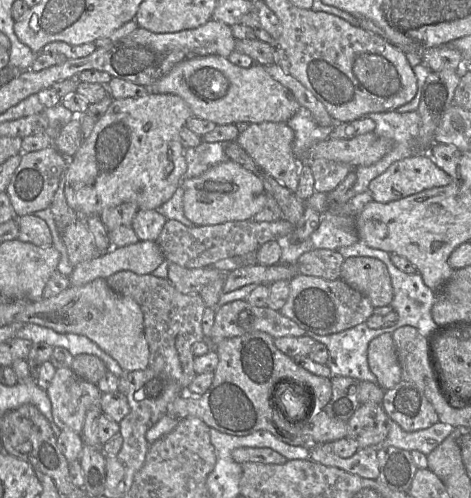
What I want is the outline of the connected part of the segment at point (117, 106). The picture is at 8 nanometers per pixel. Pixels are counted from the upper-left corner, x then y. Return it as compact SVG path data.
M148 92L137 98L113 99L105 114L96 121L91 134L68 159L64 171L64 193L69 207L82 218L100 216L104 209L126 202L135 203L141 210L157 210L179 186L182 187L187 164L179 132L191 116L188 104L175 94Z

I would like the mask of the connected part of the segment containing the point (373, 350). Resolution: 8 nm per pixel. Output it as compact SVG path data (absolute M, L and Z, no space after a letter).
M383 333L369 342L367 362L377 378L378 385L384 391L393 388L402 380L401 367L391 333Z

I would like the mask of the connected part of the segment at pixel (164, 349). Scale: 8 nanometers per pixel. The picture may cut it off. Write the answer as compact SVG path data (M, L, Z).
M119 271L110 277L106 279L107 284L109 287L115 291L118 294L131 297L140 307L142 313L143 313L143 320L144 320L144 336L146 338L146 341L148 343L149 348L149 359L148 359L148 367L159 372L163 372L173 379L177 380L180 385L185 390L185 394L187 394L186 389L188 388L189 384L193 380L193 378L196 376L195 370L194 370L194 358L195 356L192 353L192 345L196 342L205 340L205 336L202 331L201 321L203 317L204 310L206 308L206 305L203 301L203 299L199 295L189 295L189 294L183 294L177 291L174 286L171 284L171 282L168 279L158 278L154 277L152 274L146 274L146 275L137 275L134 274L131 271Z

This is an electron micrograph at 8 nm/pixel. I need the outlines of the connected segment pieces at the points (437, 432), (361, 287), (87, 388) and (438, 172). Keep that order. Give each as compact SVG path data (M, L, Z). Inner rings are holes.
M391 420L389 433L381 445L394 446L410 452L418 450L428 456L455 429L449 424L438 421L426 429L407 432Z
M358 256L344 259L340 279L366 296L374 308L388 306L393 300L389 271L377 258Z
M70 368L55 371L46 389L55 425L81 435L85 416L92 406L100 406L102 393L97 385L78 377Z
M416 153L392 163L382 174L370 182L368 191L376 202L391 202L426 189L446 186L450 182L451 177L434 163L428 153Z

